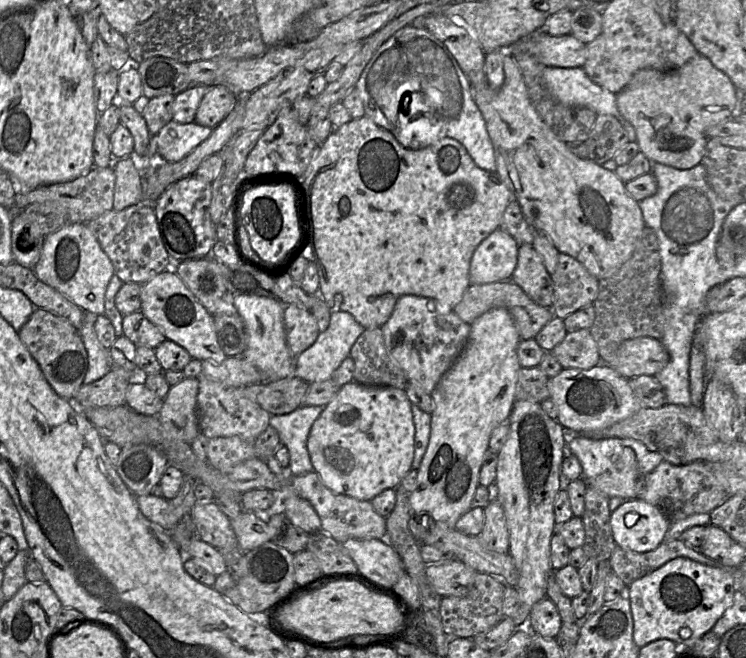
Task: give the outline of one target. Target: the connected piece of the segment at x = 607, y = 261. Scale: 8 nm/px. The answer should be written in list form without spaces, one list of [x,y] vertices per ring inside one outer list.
[[[507,55],[503,57],[503,69],[505,78],[499,89],[492,89],[487,81],[485,81],[485,85],[471,86],[472,98],[484,118],[487,132],[493,144],[497,165],[496,173],[512,193],[512,198],[520,205],[531,227],[535,227],[546,233],[559,252],[567,254],[579,261],[596,279],[601,280],[610,277],[631,257],[635,244],[641,236],[643,229],[646,227],[639,202],[628,194],[625,189],[625,183],[621,181],[614,171],[607,170],[602,165],[596,164],[588,158],[582,159],[577,157],[568,149],[567,144],[560,140],[541,119],[531,103],[520,68],[512,56]]]

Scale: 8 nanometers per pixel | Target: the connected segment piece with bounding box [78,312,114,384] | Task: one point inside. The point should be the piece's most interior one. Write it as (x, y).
(99, 364)

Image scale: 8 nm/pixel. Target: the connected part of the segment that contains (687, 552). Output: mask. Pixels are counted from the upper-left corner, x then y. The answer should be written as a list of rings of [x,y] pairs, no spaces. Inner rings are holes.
[[[682,539],[663,542],[654,550],[638,553],[621,547],[616,547],[609,564],[623,584],[629,587],[635,580],[657,570],[668,561],[675,558],[688,558],[709,567],[724,568],[720,563],[706,557],[699,549],[692,548]]]

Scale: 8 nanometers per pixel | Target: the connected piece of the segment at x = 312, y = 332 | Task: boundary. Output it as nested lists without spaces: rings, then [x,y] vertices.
[[[294,304],[284,305],[284,325],[287,344],[294,357],[312,346],[320,334],[312,313]]]

